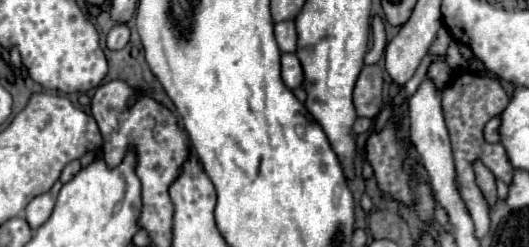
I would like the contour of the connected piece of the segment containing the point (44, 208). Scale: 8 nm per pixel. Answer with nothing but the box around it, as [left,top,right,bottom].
[26,181,62,231]

